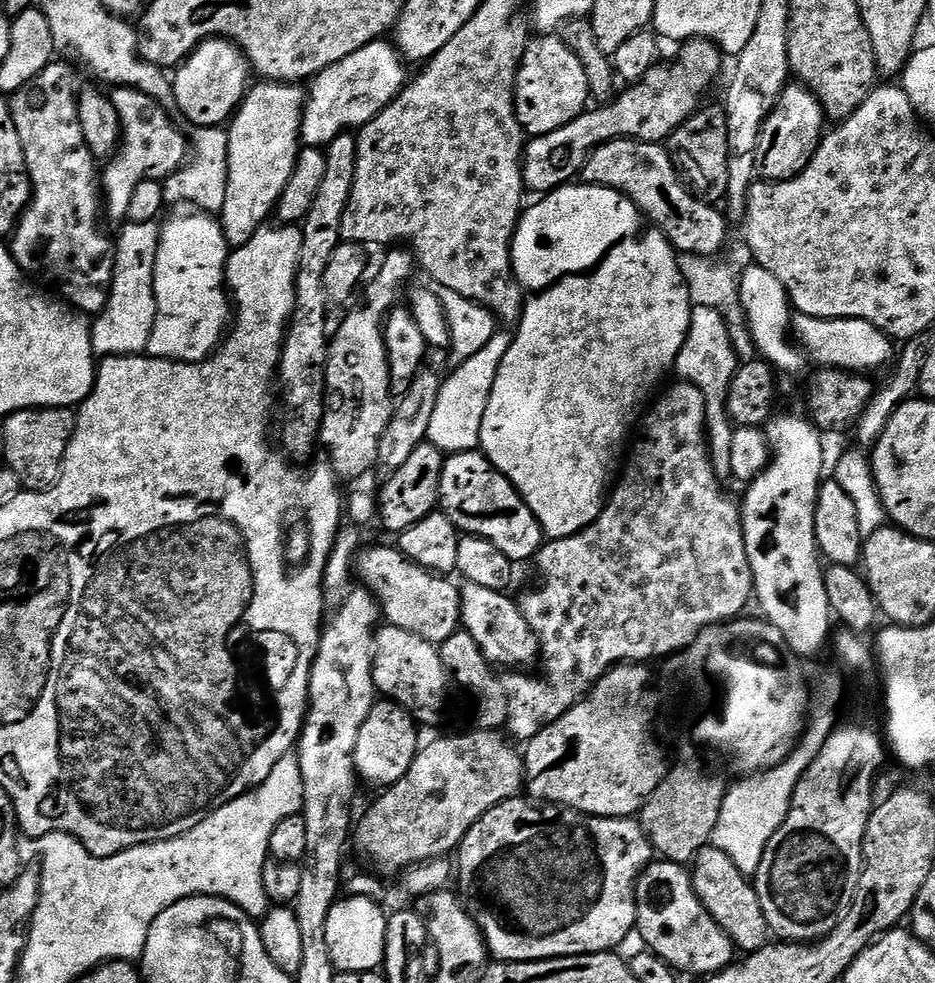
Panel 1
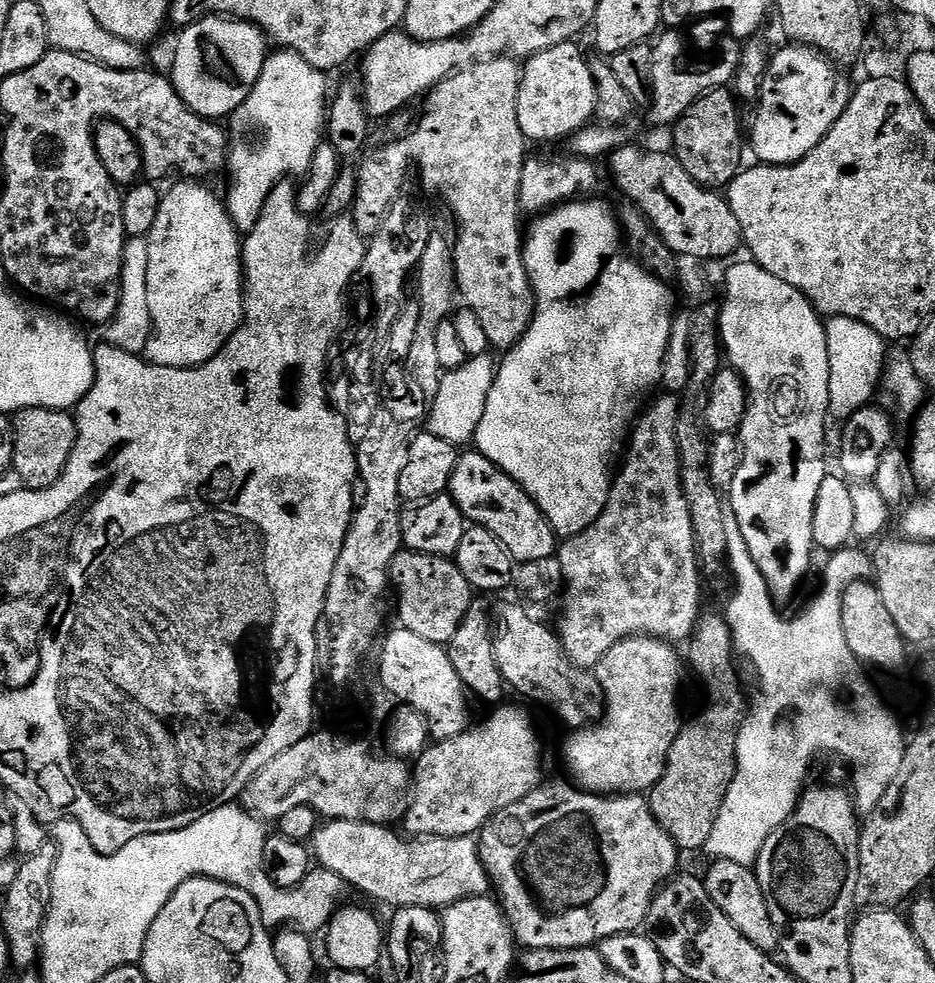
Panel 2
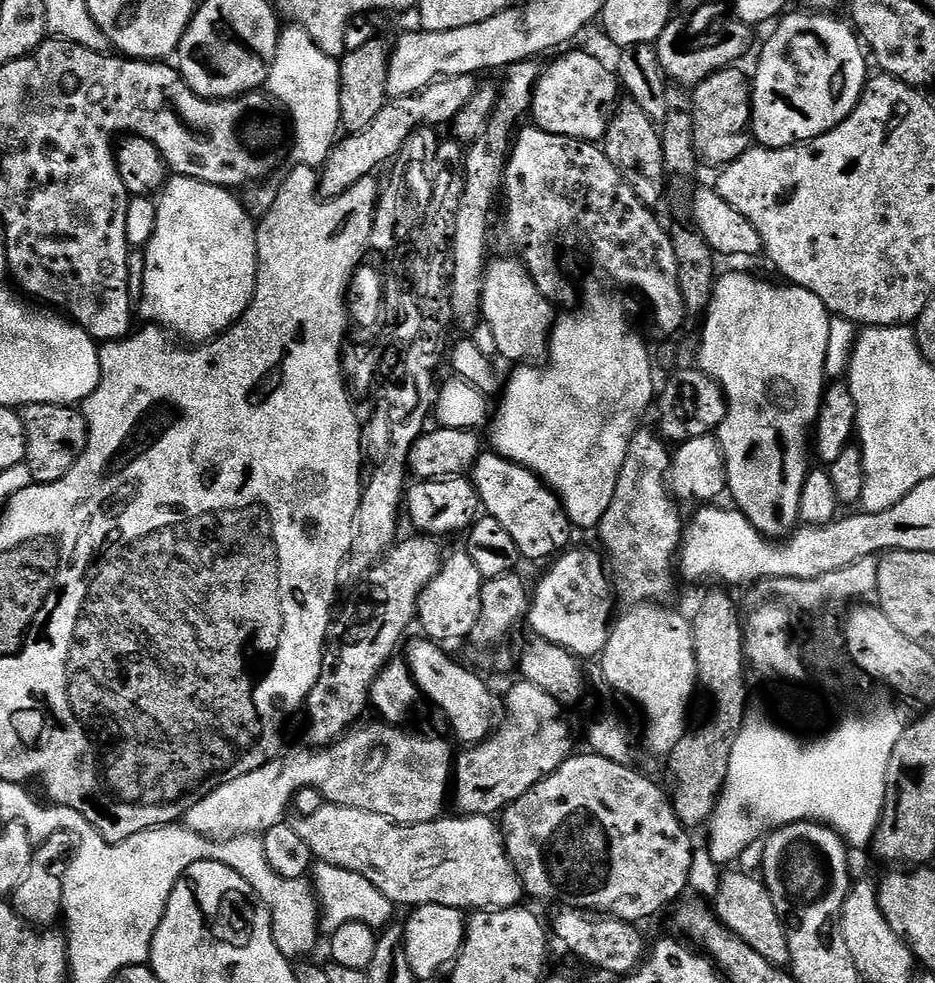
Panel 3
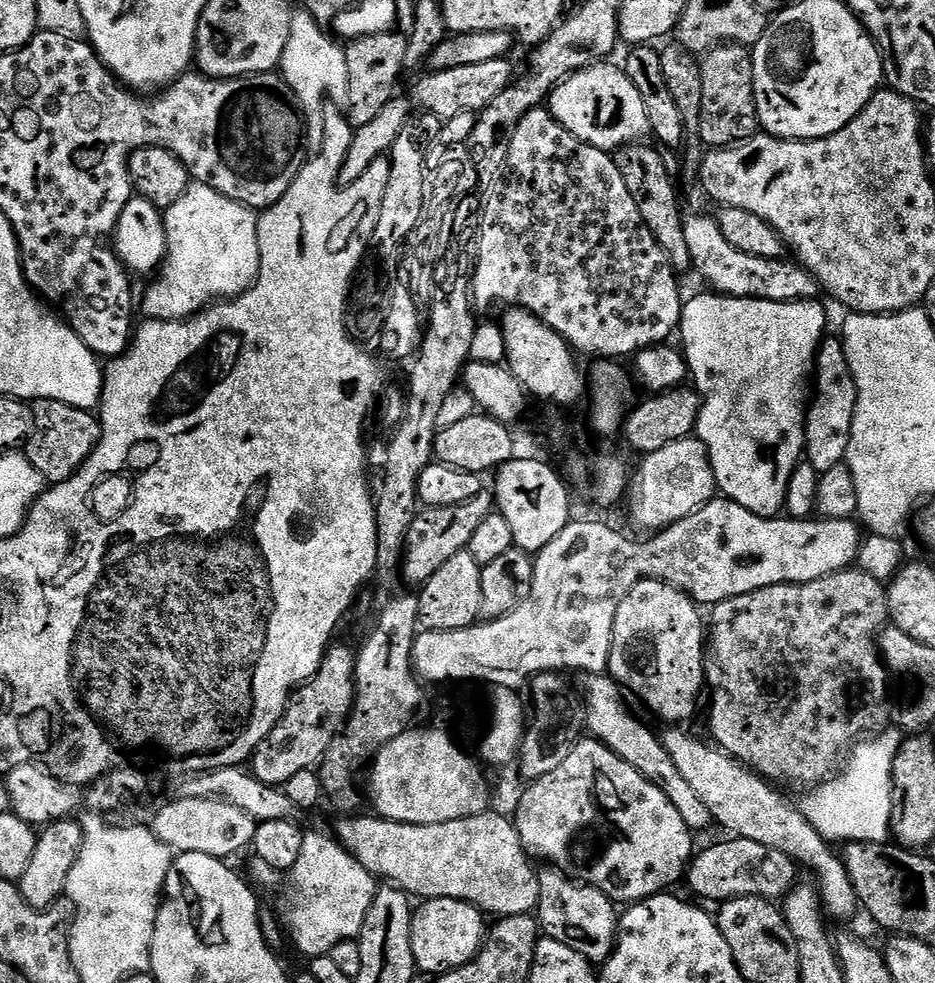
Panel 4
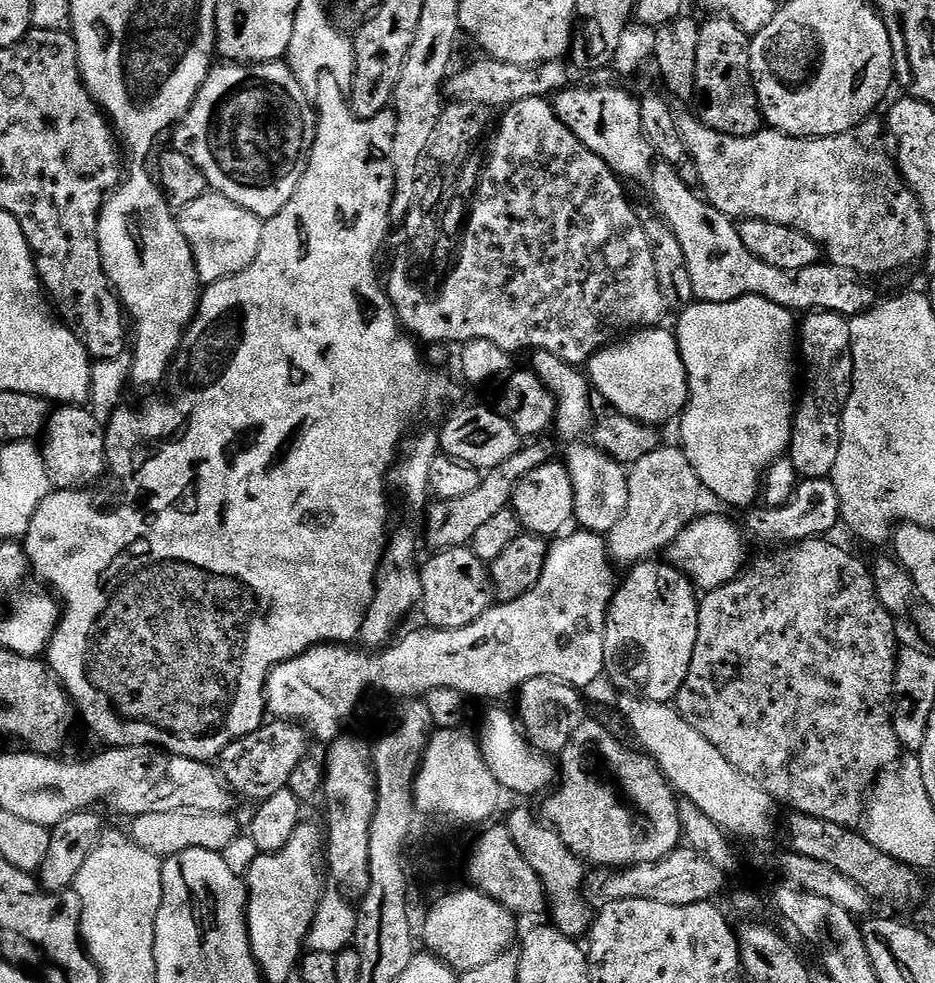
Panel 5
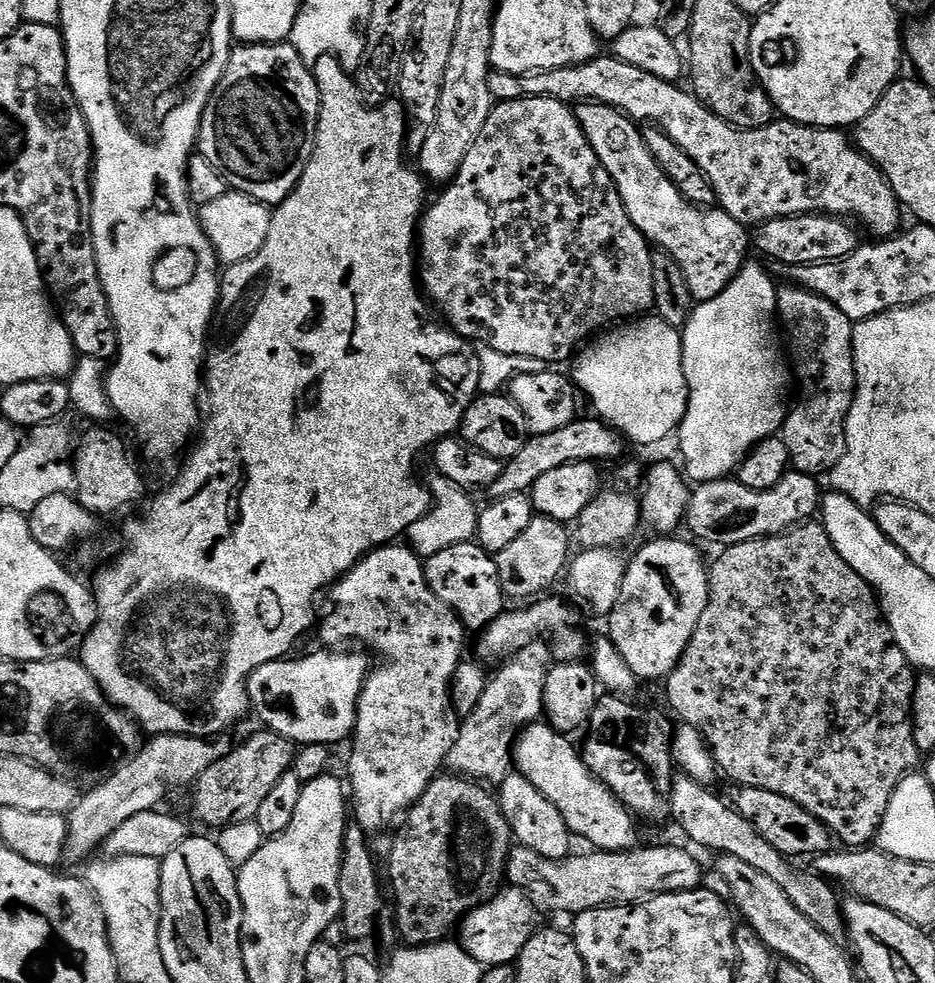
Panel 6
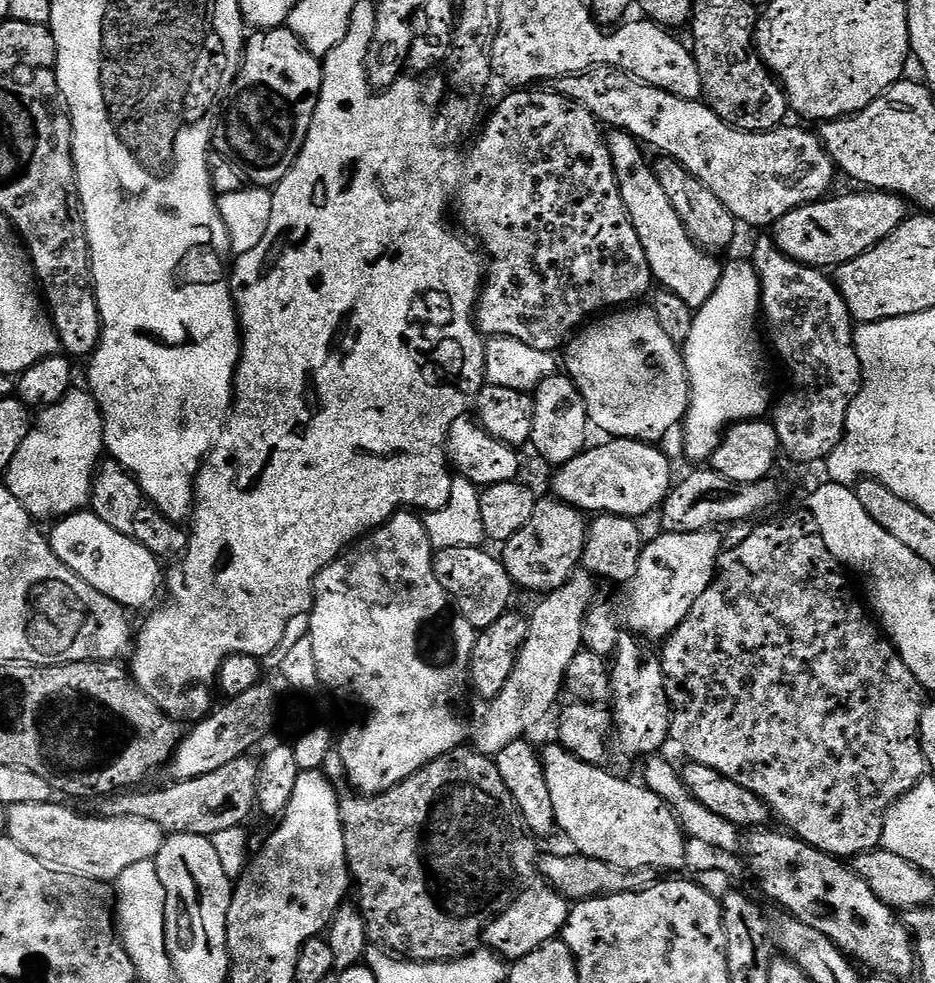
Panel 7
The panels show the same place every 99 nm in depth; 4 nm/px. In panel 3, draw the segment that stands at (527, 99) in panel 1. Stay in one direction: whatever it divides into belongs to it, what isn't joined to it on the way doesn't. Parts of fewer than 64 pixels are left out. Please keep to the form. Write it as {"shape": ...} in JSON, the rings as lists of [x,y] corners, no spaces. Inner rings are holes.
{"shape":[[[567,52],[560,54],[565,56],[558,57],[549,68],[545,67],[541,71],[540,80],[536,83],[536,89],[532,95],[531,123],[550,134],[569,136],[575,140],[603,141],[608,124],[612,121],[612,114],[616,111],[618,101],[621,99],[622,85],[617,73],[613,69],[611,72],[598,57],[591,56],[588,52]]]}

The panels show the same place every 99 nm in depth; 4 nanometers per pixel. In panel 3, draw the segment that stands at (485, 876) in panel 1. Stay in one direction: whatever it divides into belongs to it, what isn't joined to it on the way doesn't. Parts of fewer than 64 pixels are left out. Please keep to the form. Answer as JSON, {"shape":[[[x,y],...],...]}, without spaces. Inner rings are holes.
{"shape":[[[587,755],[569,756],[554,774],[504,809],[504,848],[529,897],[565,900],[563,903],[569,908],[589,914],[611,914],[627,924],[639,925],[640,920],[658,915],[667,904],[675,905],[685,895],[692,876],[690,832],[676,816],[669,793],[664,793],[650,777],[627,764]]]}

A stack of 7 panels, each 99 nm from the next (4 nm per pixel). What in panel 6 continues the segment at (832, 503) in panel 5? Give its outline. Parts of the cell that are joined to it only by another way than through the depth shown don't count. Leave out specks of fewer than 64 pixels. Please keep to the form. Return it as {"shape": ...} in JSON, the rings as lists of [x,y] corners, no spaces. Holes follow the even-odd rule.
{"shape":[[[790,470],[778,486],[770,490],[750,490],[750,486],[742,486],[735,478],[696,484],[691,489],[686,528],[697,536],[697,541],[709,540],[719,546],[750,542],[763,536],[780,536],[809,523],[815,517],[812,515],[820,512],[820,483],[815,476]]]}

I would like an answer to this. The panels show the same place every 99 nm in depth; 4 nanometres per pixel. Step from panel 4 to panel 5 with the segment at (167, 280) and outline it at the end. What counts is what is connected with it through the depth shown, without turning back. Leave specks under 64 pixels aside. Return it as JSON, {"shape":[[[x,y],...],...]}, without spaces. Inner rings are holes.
{"shape":[[[209,191],[202,198],[190,202],[190,206],[179,209],[178,219],[186,242],[190,242],[196,269],[205,285],[238,274],[246,270],[250,262],[254,262],[262,242],[264,225],[257,216],[250,214],[250,210],[230,202],[230,198]]]}

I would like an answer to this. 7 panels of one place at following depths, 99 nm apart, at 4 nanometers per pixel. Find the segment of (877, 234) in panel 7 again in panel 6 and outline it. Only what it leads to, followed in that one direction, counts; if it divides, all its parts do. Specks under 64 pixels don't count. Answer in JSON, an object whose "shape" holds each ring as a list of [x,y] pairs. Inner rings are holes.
{"shape":[[[813,214],[811,216],[783,216],[768,220],[754,232],[754,248],[764,256],[777,260],[783,266],[794,264],[825,264],[845,260],[858,247],[857,229],[847,219],[839,216]]]}

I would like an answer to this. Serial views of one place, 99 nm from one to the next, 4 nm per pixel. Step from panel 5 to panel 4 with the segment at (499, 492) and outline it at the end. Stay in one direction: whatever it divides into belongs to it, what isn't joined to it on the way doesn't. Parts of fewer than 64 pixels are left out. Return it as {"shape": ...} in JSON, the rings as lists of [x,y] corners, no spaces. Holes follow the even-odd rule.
{"shape":[[[482,490],[458,506],[438,506],[437,508],[421,507],[416,513],[409,532],[405,535],[402,561],[402,577],[408,584],[423,586],[454,554],[467,549],[470,538],[478,531],[478,525],[494,510],[494,496],[491,491]]]}

